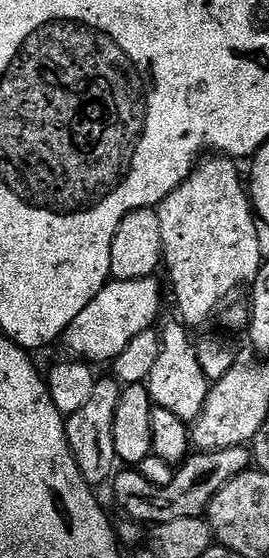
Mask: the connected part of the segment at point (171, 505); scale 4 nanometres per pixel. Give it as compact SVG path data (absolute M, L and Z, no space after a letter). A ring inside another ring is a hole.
M249 447L225 448L211 452L195 451L182 461L178 472L167 484L153 484L145 480L138 470L122 470L113 477L114 500L127 512L131 521L143 526L157 526L164 522L176 522L176 518L205 517L206 507L236 478L251 467ZM150 524L150 525L149 525Z

